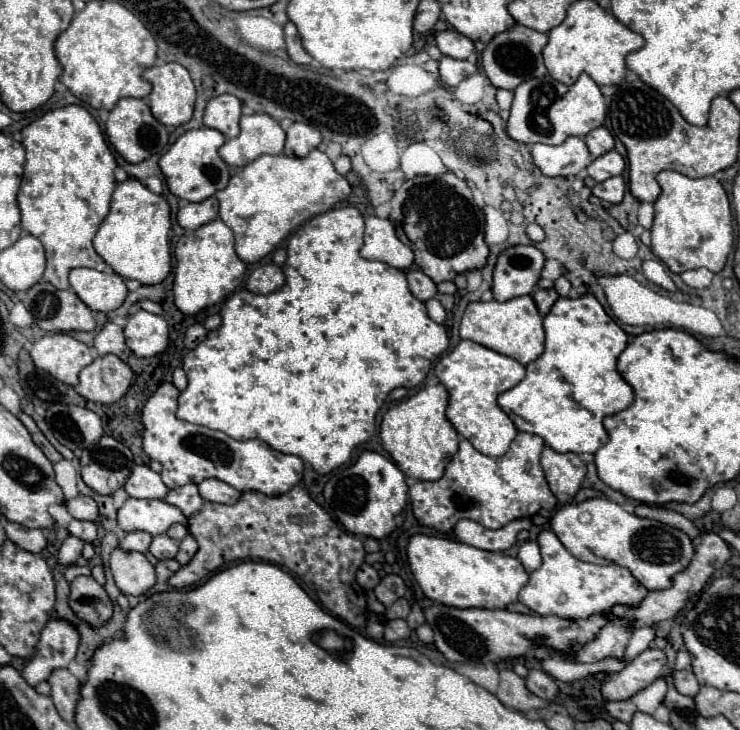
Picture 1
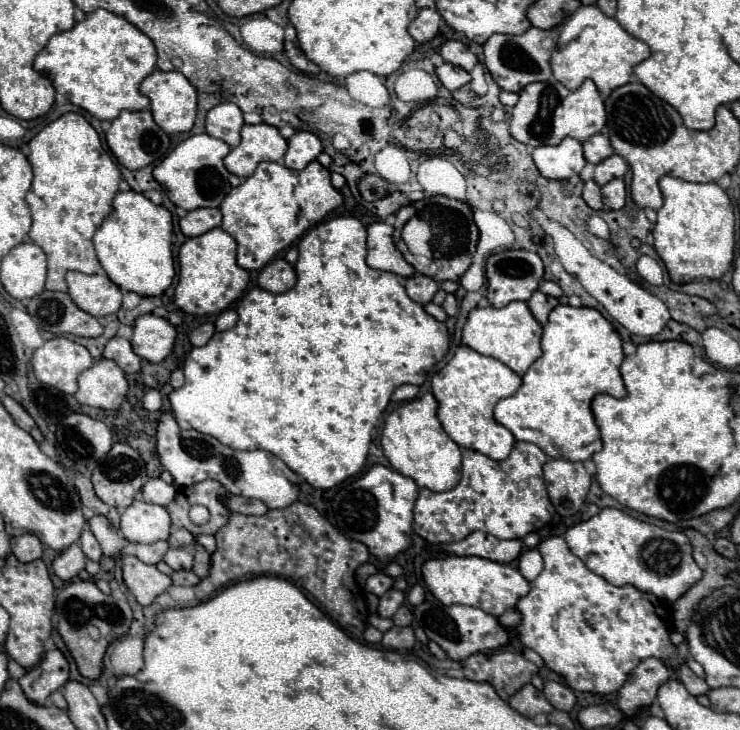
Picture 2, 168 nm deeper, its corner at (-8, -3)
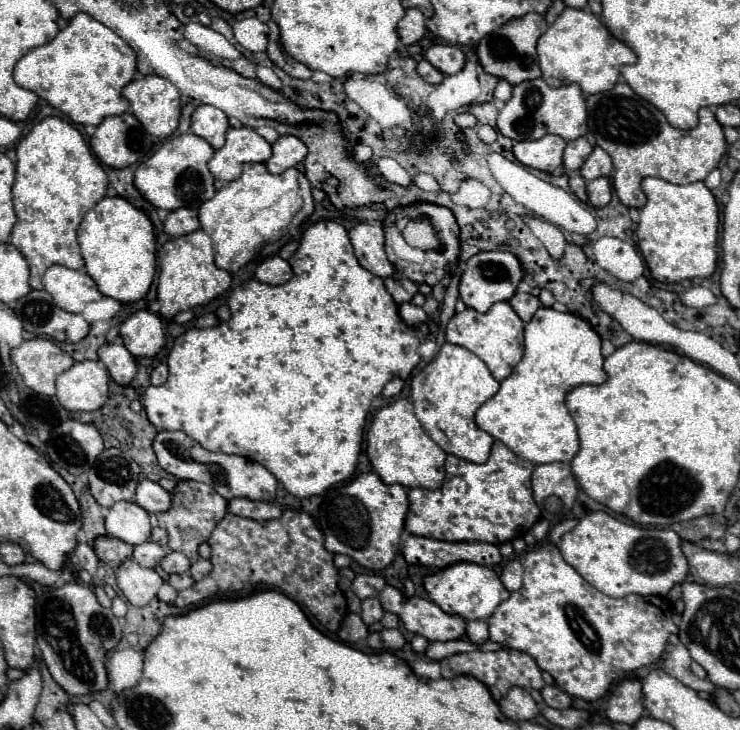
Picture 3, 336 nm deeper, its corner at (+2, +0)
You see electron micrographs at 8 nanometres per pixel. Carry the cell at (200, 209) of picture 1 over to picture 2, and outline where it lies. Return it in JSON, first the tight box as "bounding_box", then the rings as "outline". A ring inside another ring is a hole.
{"bounding_box":[180,209,222,237],"outline":[[[194,209],[194,211],[188,211],[186,217],[180,219],[180,231],[186,237],[198,237],[218,227],[220,221],[222,221],[220,209]]]}

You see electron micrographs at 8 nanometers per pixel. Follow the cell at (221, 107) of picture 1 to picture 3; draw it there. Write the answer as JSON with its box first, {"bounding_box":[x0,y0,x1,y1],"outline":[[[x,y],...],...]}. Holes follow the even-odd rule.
{"bounding_box":[192,104,228,148],"outline":[[[200,104],[192,114],[192,132],[208,140],[214,148],[224,146],[224,136],[228,128],[228,116],[212,104]]]}

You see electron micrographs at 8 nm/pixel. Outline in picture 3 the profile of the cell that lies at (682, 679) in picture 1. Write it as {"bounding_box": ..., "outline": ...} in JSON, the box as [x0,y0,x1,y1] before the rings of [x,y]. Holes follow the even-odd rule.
{"bounding_box":[664,644,714,692],"outline":[[[676,644],[676,646],[670,646],[668,648],[668,654],[666,654],[666,660],[664,660],[664,670],[674,676],[676,680],[680,680],[684,686],[700,692],[712,692],[714,690],[714,684],[708,682],[708,680],[700,680],[696,678],[692,672],[690,672],[690,652],[686,650],[684,644]]]}

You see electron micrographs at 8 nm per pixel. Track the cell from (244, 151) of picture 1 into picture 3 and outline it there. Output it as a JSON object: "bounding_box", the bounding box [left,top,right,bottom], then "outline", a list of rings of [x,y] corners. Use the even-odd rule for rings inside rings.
{"bounding_box":[208,128,272,180],"outline":[[[230,128],[226,144],[216,150],[208,162],[210,172],[220,180],[236,180],[246,162],[266,162],[272,156],[272,144],[254,128]]]}

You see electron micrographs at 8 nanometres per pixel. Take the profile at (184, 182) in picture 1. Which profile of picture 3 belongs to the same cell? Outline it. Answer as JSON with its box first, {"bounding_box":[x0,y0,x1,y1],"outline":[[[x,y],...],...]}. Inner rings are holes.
{"bounding_box":[136,132,216,210],"outline":[[[186,132],[170,138],[158,152],[154,152],[136,170],[136,186],[156,208],[192,208],[198,210],[200,204],[216,194],[216,178],[208,170],[208,160],[214,156],[214,148],[194,132]]]}

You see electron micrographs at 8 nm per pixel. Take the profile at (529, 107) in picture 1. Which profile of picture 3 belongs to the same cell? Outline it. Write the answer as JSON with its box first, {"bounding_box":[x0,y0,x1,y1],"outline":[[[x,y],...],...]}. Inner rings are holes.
{"bounding_box":[498,78,588,142],"outline":[[[544,78],[516,84],[512,98],[498,112],[498,130],[504,136],[512,138],[514,142],[538,140],[546,134],[558,134],[566,140],[574,140],[578,136],[588,134],[586,96],[578,84],[566,84],[560,88],[552,88]]]}

